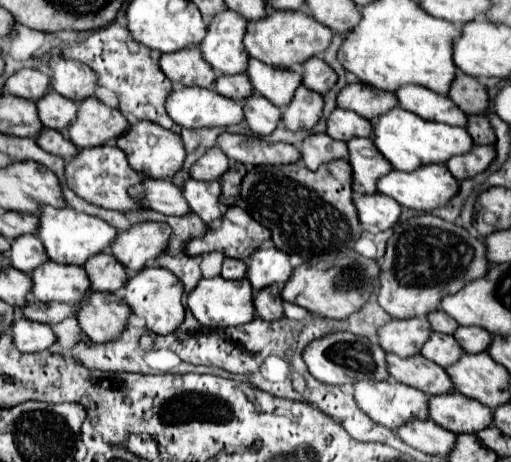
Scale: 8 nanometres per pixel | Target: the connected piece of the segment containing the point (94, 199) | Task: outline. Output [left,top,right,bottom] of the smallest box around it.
[64,144,142,210]

